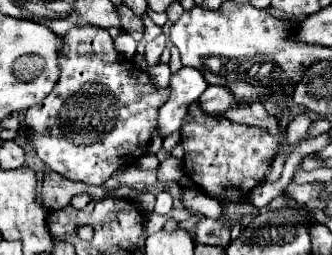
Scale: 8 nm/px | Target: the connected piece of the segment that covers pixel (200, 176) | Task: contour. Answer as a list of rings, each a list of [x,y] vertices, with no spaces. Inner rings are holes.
[[[198,102],[188,108],[190,120],[180,130],[184,146],[184,172],[186,176],[210,198],[226,202],[240,202],[260,182],[266,182],[266,174],[278,154],[280,142],[260,126],[236,124],[220,114],[208,114],[200,110]]]

